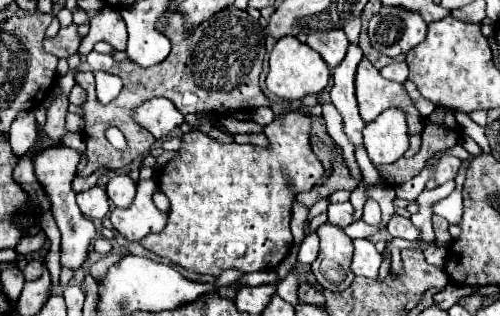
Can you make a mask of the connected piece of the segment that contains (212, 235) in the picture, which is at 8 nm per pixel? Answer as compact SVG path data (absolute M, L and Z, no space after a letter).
M292 111L276 115L274 121L264 127L264 135L270 141L268 147L258 147L250 143L218 143L202 131L190 131L182 135L180 157L168 161L158 175L158 187L166 195L170 195L168 225L162 229L162 233L148 235L140 243L160 257L166 257L172 263L192 269L196 273L220 275L224 269L230 267L238 267L244 273L276 269L286 259L292 245L290 217L294 197L300 191L318 185L320 179L326 175L324 165L310 147L310 129L312 117Z

